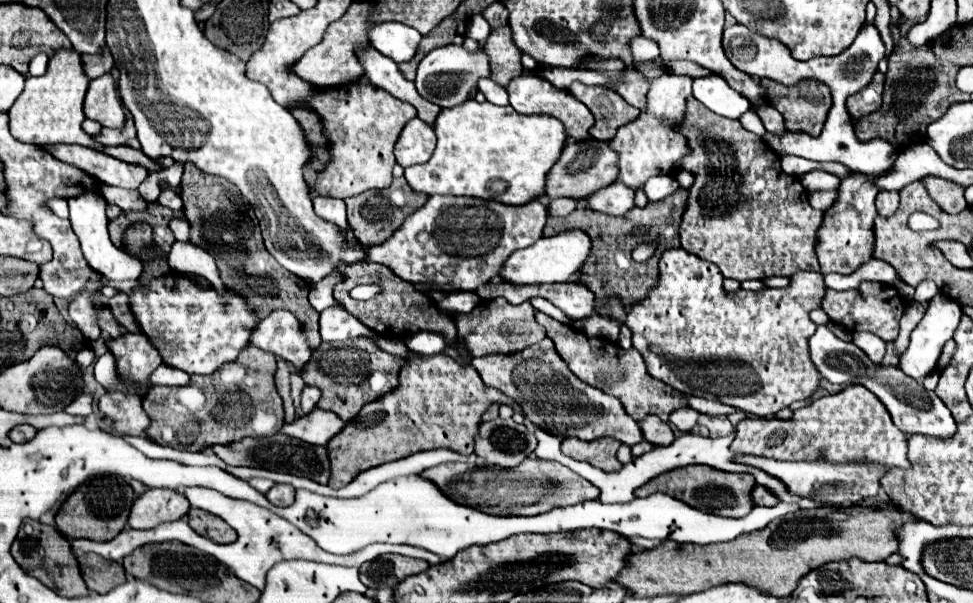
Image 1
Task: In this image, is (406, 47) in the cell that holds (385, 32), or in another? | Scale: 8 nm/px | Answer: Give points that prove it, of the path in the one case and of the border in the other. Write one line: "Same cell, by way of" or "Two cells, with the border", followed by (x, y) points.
Same cell, by way of (394, 40)

